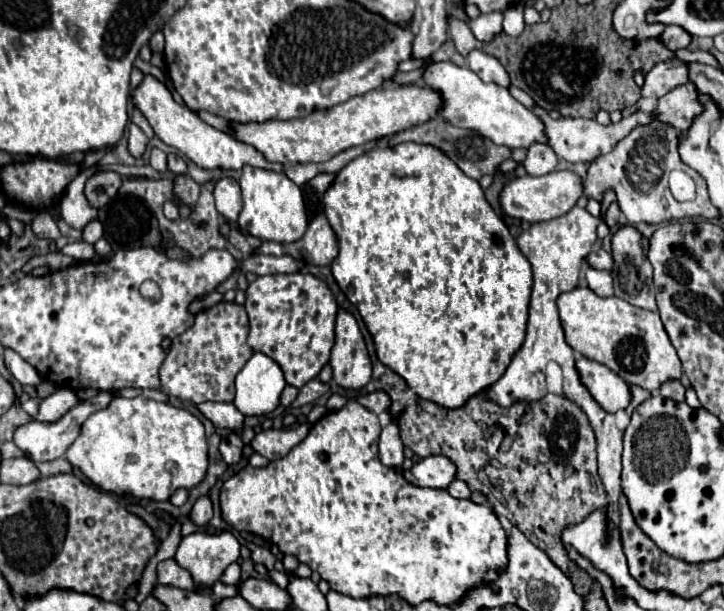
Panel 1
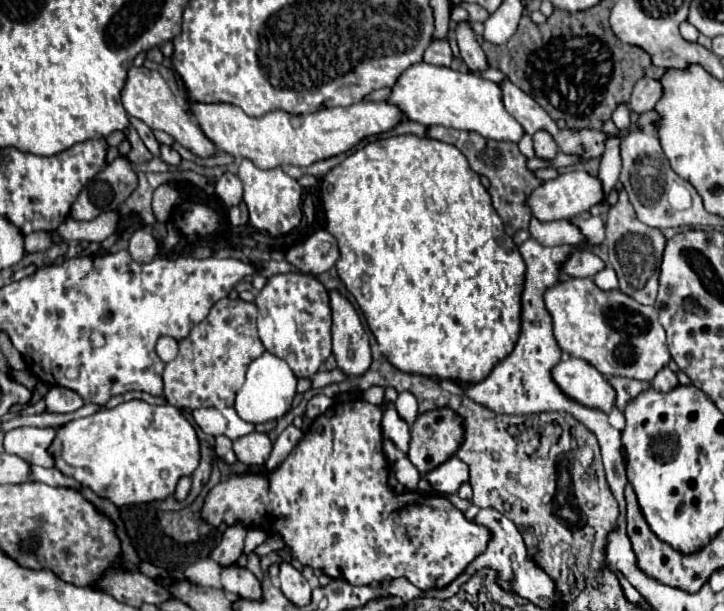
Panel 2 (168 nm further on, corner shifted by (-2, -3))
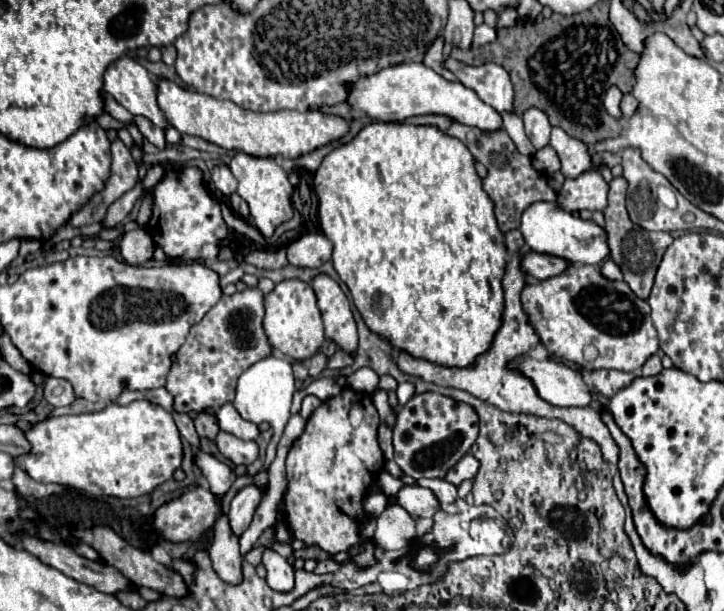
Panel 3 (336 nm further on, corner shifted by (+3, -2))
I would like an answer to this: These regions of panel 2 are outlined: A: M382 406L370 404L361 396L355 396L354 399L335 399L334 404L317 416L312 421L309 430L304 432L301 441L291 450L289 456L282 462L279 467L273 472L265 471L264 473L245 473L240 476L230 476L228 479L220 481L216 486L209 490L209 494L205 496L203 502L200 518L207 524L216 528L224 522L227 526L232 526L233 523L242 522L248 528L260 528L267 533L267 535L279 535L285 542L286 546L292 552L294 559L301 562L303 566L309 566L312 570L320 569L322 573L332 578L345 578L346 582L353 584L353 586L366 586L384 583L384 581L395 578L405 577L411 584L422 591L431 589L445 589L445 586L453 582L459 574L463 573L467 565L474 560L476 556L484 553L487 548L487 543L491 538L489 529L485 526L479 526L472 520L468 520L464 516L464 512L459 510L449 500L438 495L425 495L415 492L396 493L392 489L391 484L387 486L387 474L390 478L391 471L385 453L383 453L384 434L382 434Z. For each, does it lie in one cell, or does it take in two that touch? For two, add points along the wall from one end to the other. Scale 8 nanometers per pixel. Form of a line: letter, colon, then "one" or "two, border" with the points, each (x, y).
A: one

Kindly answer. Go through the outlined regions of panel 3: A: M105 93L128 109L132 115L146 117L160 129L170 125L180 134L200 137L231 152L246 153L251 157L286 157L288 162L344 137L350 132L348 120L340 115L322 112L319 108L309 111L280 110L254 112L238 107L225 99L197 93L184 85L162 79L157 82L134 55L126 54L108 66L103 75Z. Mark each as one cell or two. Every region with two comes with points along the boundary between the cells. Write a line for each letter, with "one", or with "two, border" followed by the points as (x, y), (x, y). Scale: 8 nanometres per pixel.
A: two, border (157, 82), (157, 104), (171, 124)

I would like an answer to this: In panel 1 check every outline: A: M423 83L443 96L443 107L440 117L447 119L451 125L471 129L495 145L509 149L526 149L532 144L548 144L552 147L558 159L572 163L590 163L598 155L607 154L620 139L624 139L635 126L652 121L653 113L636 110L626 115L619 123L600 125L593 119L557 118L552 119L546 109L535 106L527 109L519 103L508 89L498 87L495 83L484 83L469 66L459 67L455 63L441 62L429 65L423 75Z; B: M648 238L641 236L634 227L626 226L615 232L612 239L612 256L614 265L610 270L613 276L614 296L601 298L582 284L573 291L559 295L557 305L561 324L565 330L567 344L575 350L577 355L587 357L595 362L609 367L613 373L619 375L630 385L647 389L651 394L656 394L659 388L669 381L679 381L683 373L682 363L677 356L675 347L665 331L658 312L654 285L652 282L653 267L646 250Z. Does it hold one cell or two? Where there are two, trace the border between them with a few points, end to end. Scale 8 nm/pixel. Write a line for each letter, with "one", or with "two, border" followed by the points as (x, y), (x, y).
A: two, border (531, 110), (543, 123), (548, 143)
B: two, border (613, 296), (618, 296), (635, 306), (657, 312)

